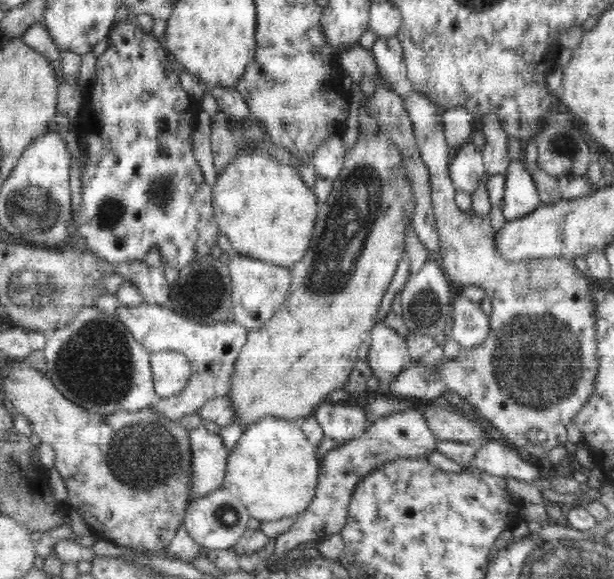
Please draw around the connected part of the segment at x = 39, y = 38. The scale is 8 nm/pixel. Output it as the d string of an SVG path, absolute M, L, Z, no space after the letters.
M44 22L31 24L22 38L27 46L33 48L38 54L43 54L52 63L56 70L57 82L60 83L65 78L65 73L61 71L61 63L59 63L61 60L60 49L49 35Z

